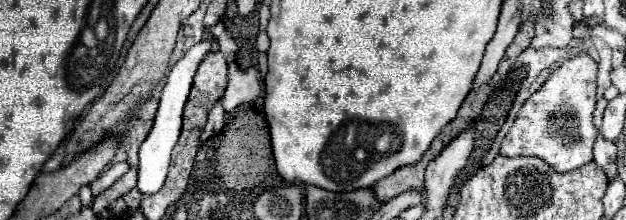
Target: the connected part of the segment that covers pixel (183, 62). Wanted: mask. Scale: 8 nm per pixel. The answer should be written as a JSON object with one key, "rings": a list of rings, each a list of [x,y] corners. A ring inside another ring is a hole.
{"rings":[[[202,40],[198,44],[194,44],[170,70],[168,74],[168,82],[162,88],[162,96],[160,96],[160,106],[154,118],[154,126],[150,130],[150,134],[146,136],[146,140],[140,144],[140,164],[138,164],[138,190],[142,194],[154,194],[164,186],[166,180],[166,172],[170,166],[170,152],[178,142],[180,130],[182,130],[182,112],[192,88],[192,78],[200,66],[200,62],[204,60],[204,56],[210,52],[212,42],[209,40]]]}

